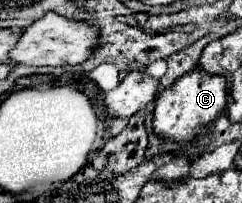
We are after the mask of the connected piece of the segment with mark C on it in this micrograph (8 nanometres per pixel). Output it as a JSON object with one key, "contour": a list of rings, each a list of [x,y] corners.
{"contour":[[[194,69],[180,77],[170,89],[166,89],[156,99],[154,109],[154,133],[160,139],[170,139],[176,143],[192,143],[198,135],[208,131],[208,127],[226,111],[226,81],[224,77],[206,75],[202,69]]]}

